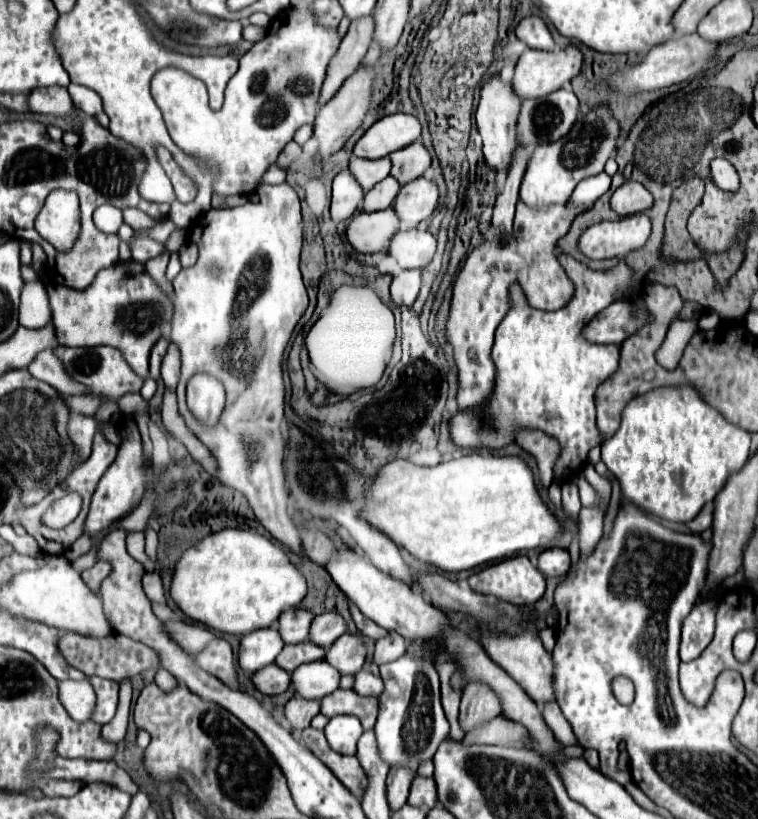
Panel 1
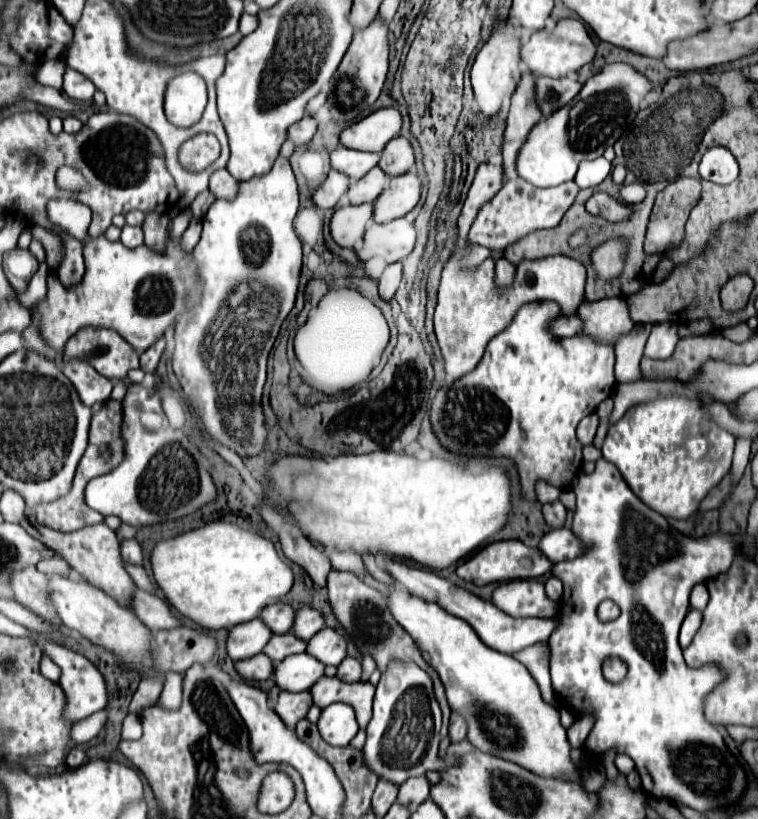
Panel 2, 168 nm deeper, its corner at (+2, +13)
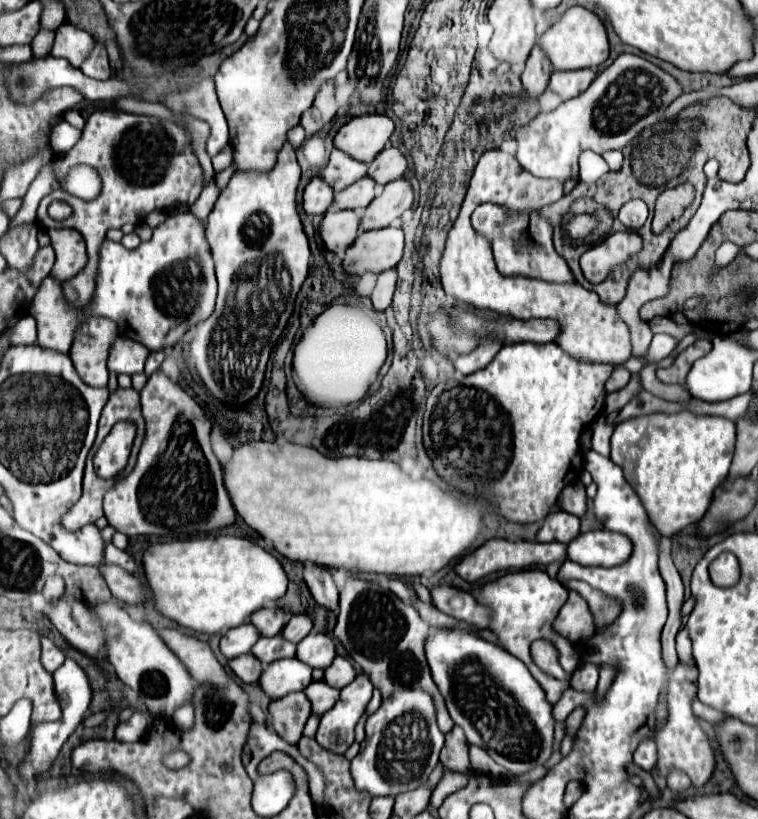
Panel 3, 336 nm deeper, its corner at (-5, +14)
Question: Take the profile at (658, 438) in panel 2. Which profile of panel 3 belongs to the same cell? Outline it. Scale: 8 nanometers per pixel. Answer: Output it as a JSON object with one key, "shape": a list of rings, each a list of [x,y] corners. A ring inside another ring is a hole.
{"shape":[[[691,412],[677,414],[647,414],[623,420],[615,426],[611,436],[611,460],[623,470],[625,480],[641,498],[649,522],[663,536],[673,536],[689,524],[703,518],[713,498],[715,488],[727,478],[735,450],[735,424],[721,416],[695,416]]]}

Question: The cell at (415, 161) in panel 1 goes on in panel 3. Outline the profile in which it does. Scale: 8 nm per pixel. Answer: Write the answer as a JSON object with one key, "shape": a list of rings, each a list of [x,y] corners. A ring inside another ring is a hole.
{"shape":[[[387,146],[379,152],[379,156],[369,164],[369,176],[375,180],[375,184],[387,184],[393,180],[399,180],[407,168],[405,156],[393,148]]]}

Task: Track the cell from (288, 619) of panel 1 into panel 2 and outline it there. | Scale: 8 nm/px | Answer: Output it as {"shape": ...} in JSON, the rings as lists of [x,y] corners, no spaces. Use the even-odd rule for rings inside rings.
{"shape":[[[274,603],[274,605],[268,605],[264,611],[262,611],[262,621],[272,629],[272,633],[288,633],[294,625],[294,617],[296,617],[296,611],[294,607],[290,607],[288,603]]]}

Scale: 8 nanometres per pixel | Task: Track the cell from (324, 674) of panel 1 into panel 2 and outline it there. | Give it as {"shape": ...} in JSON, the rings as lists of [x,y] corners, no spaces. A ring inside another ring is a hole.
{"shape":[[[298,653],[286,657],[274,667],[274,681],[280,689],[286,691],[308,691],[320,677],[324,677],[324,665],[308,653]]]}

